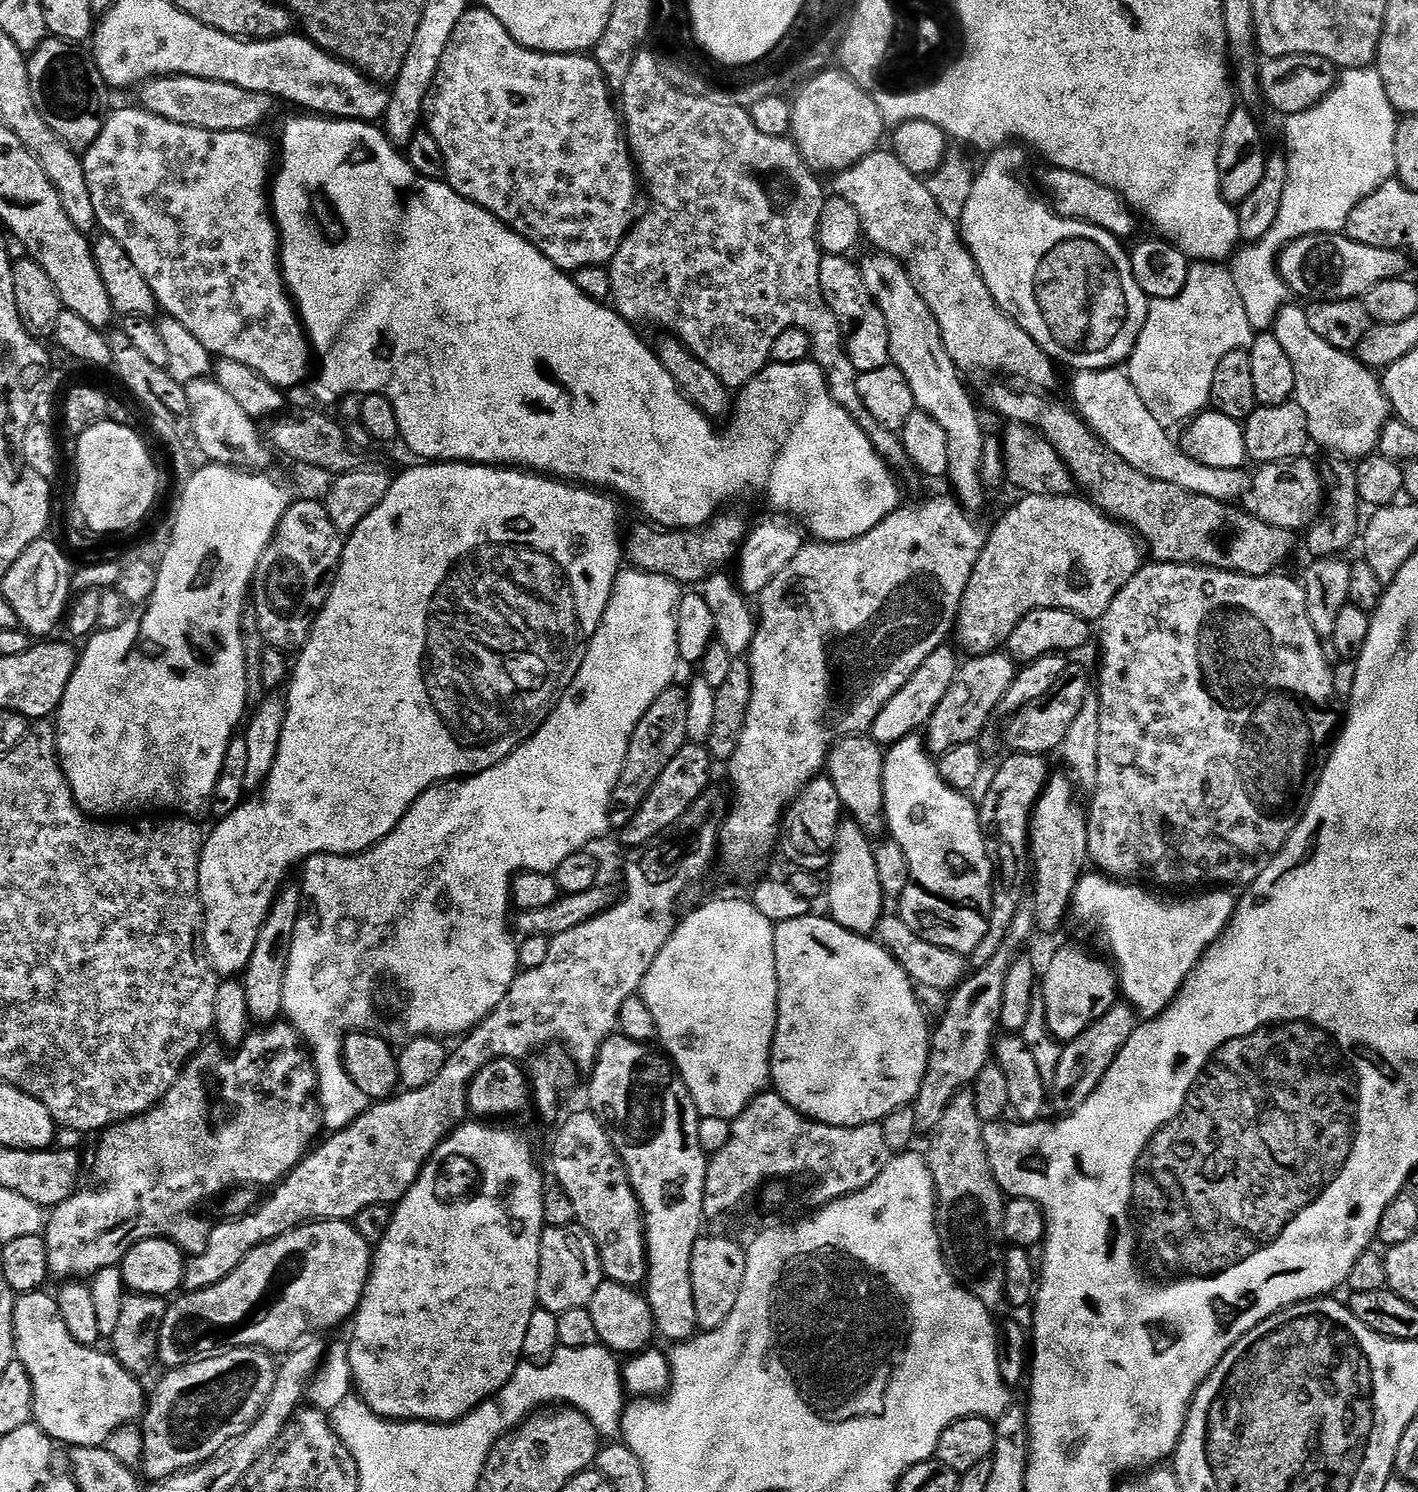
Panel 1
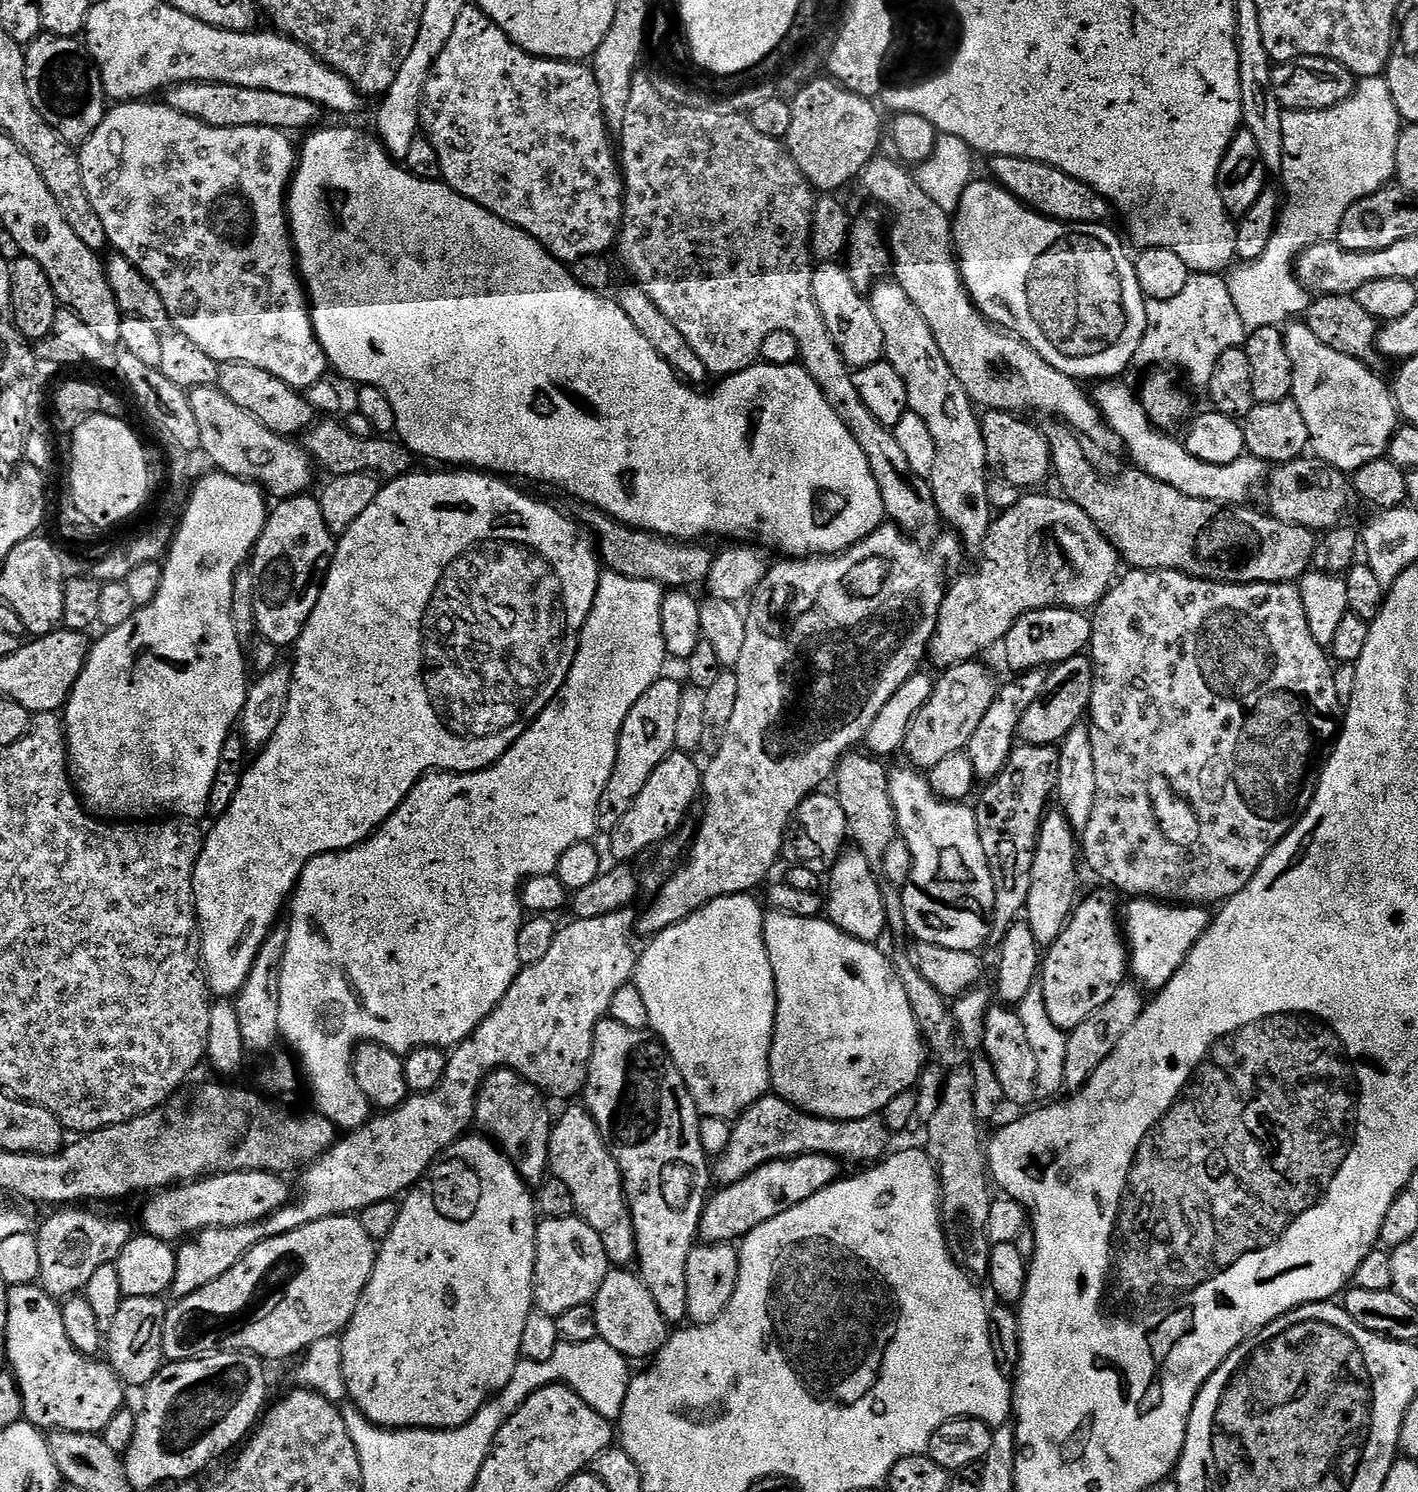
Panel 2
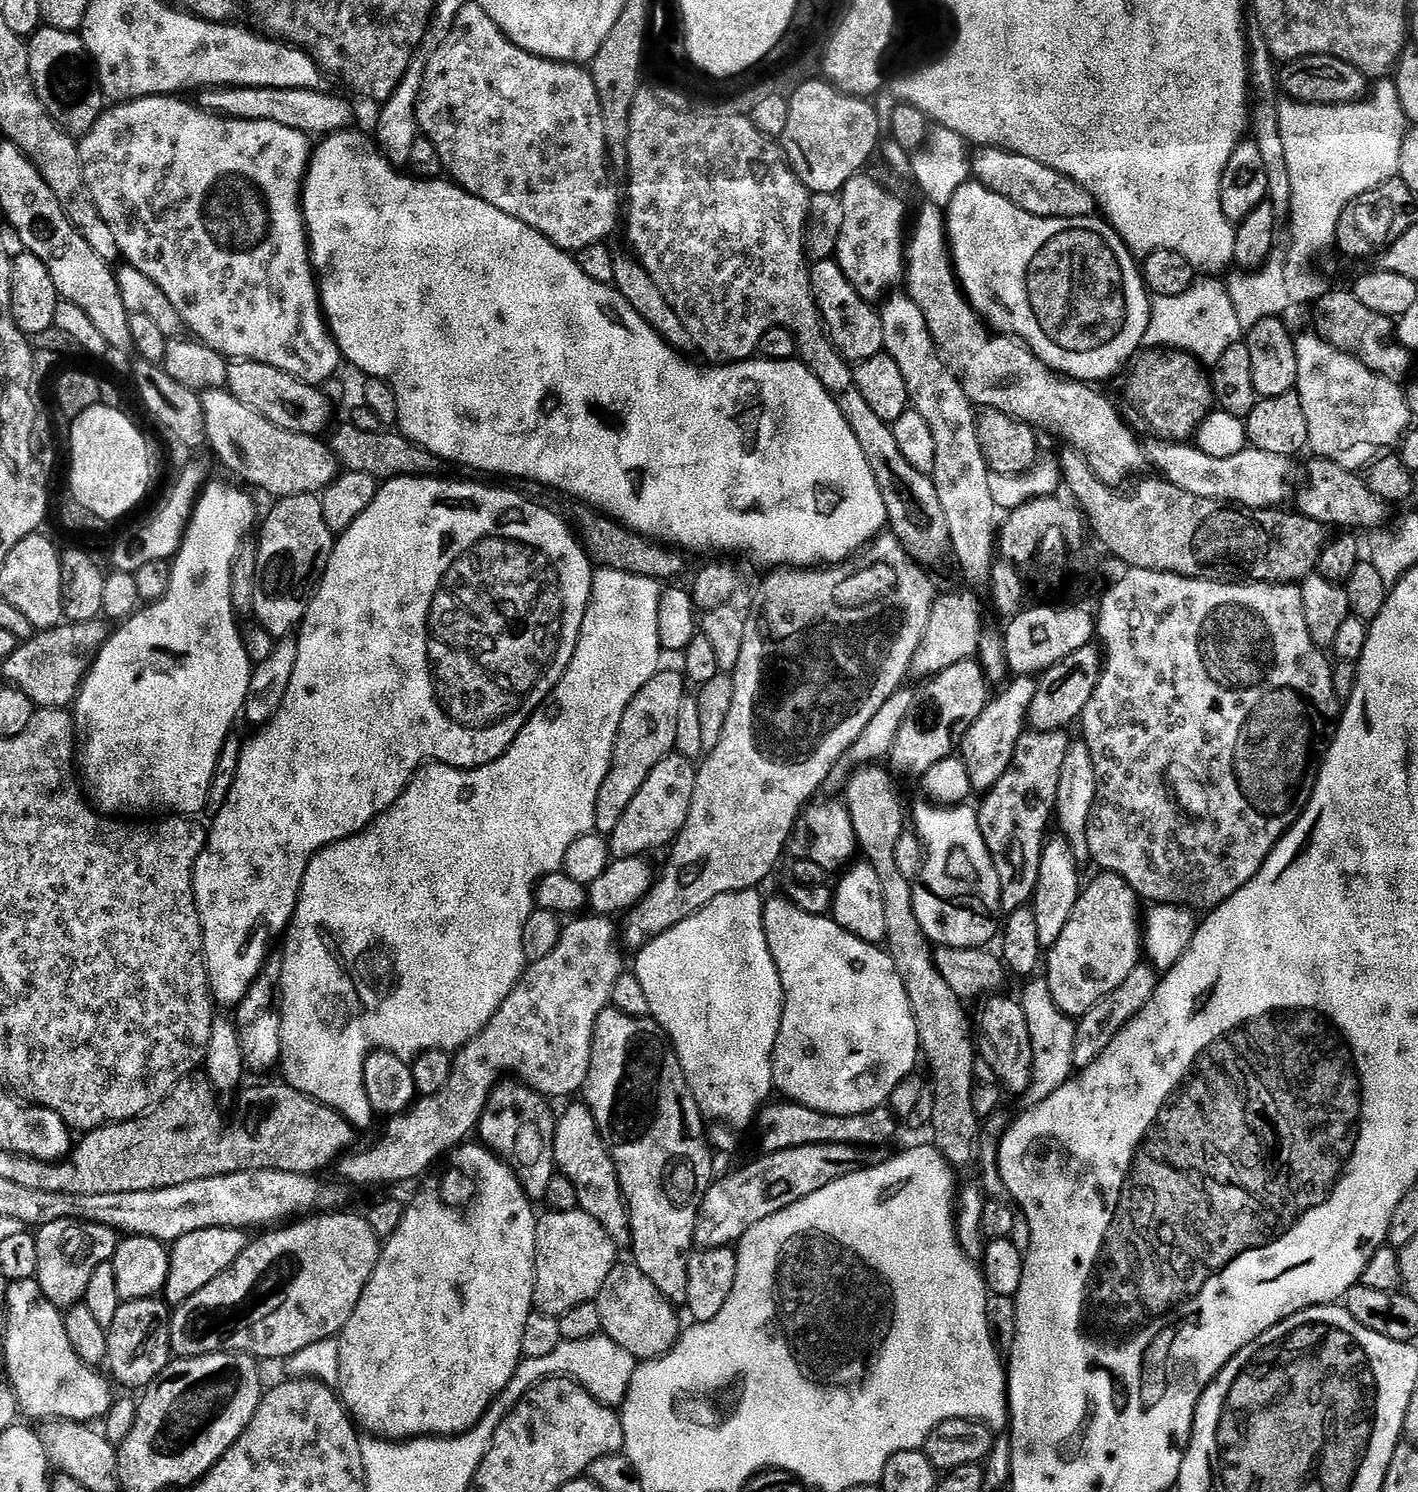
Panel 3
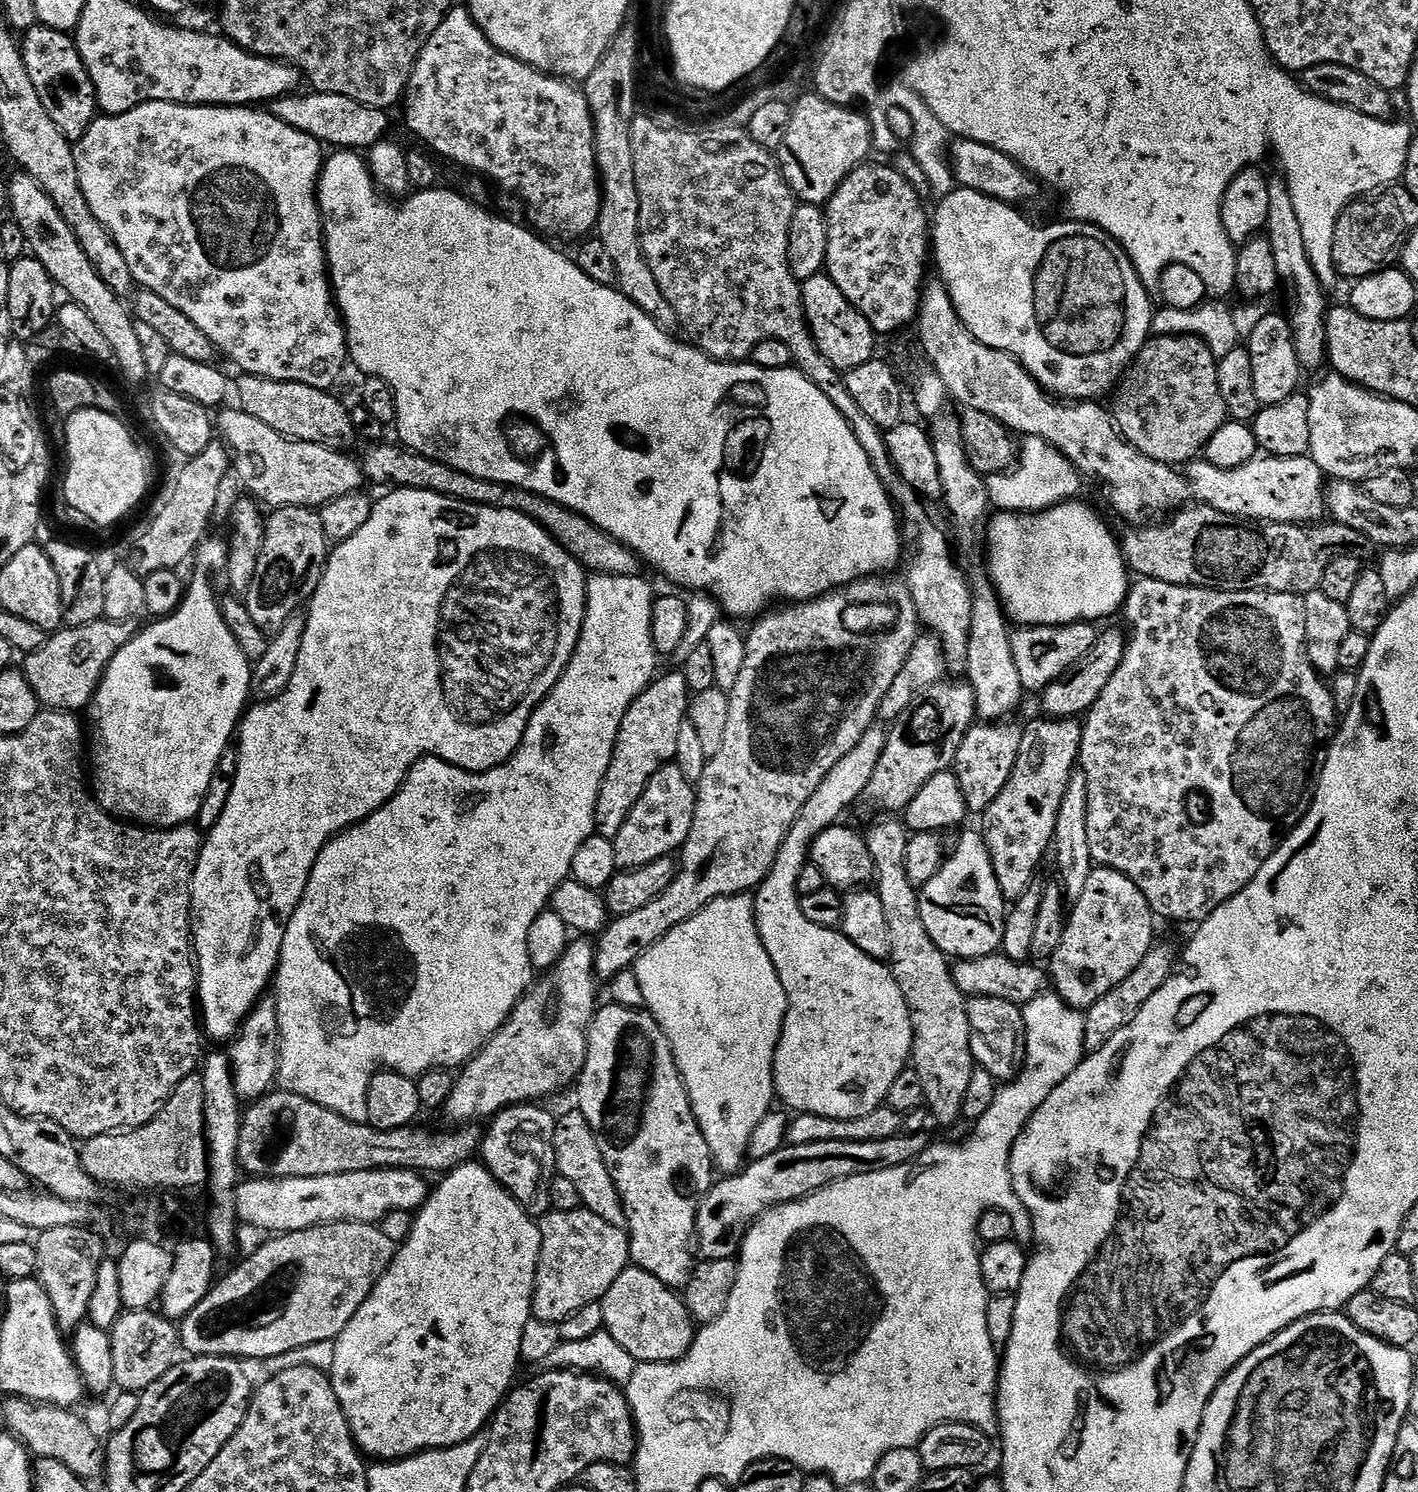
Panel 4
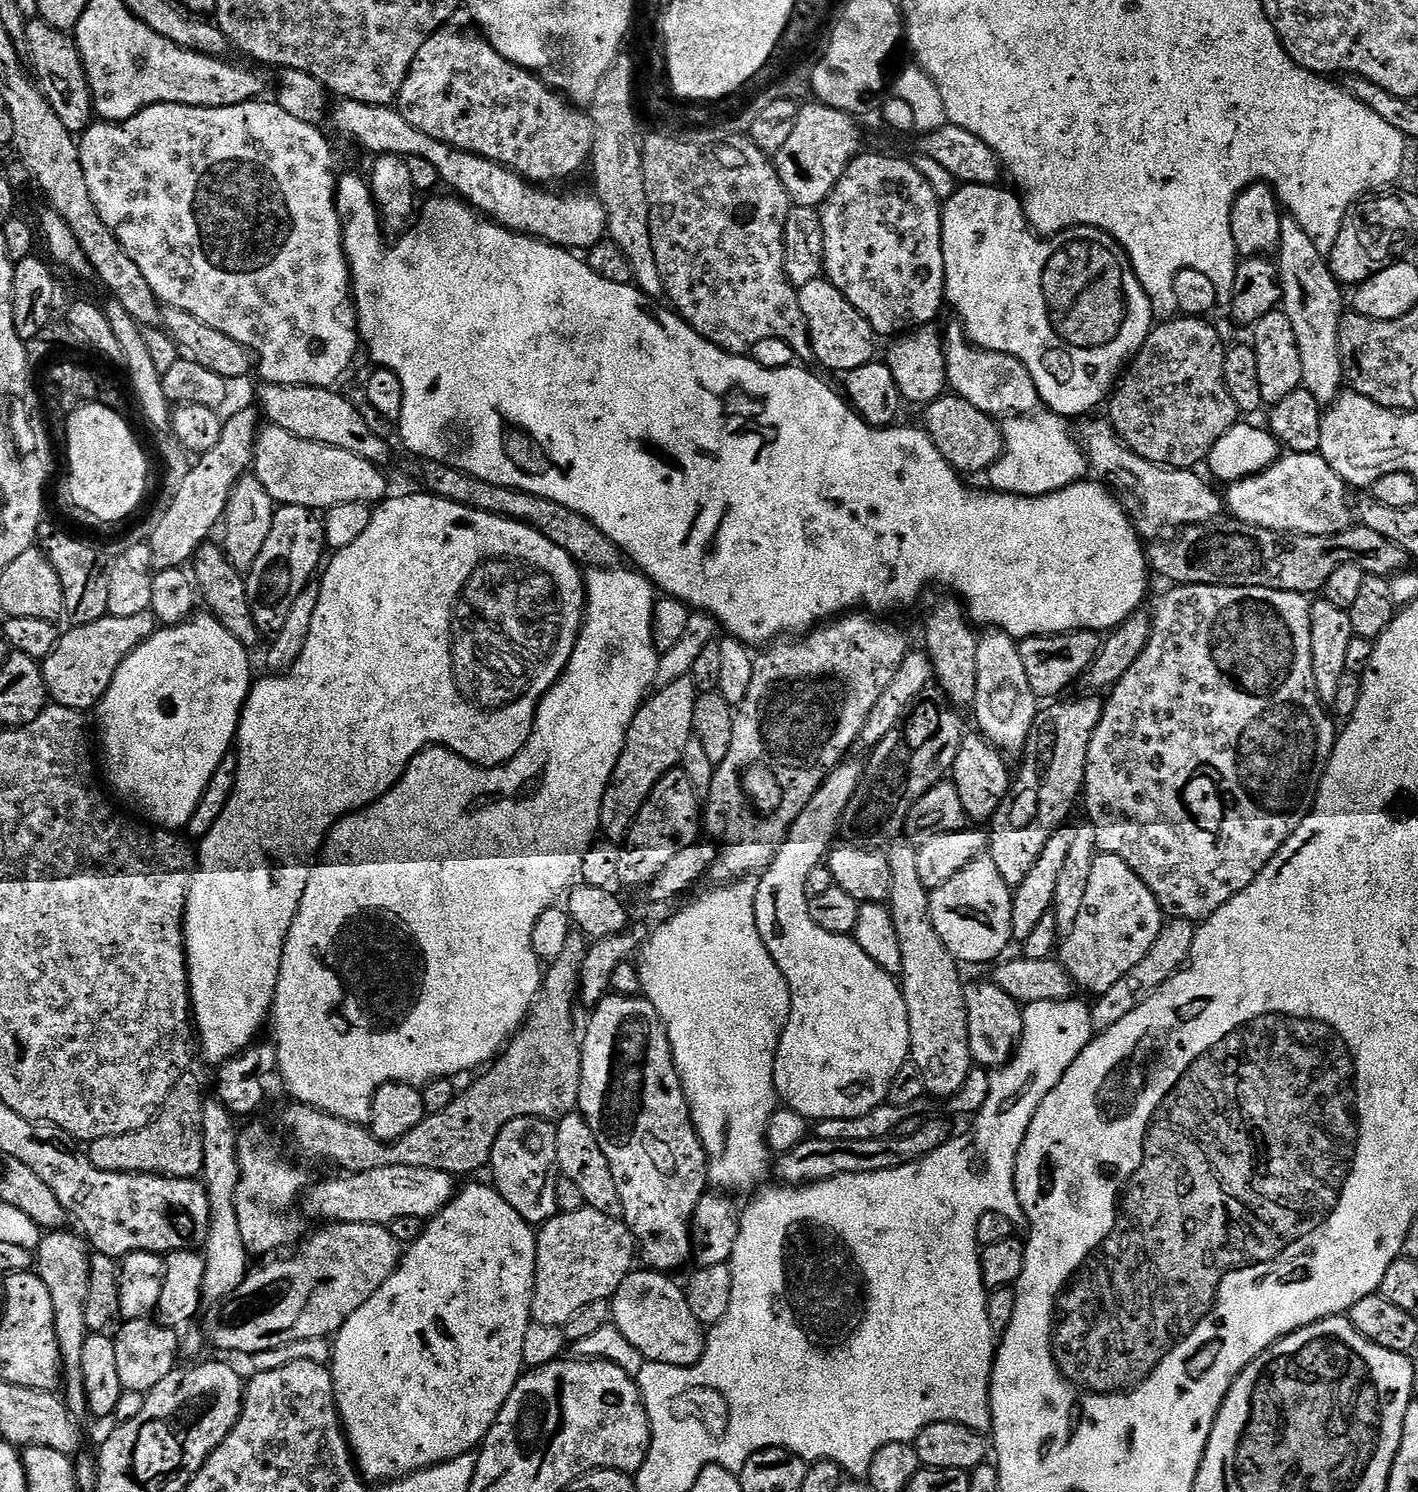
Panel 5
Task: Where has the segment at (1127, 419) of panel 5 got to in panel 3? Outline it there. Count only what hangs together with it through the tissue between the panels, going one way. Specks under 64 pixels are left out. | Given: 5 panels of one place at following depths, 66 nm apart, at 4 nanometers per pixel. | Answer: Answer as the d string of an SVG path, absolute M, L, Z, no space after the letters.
M1169 347L1145 351L1131 365L1131 368L1132 373L1128 376L1128 385L1124 388L1124 396L1128 399L1129 406L1144 419L1145 426L1154 435L1161 436L1161 441L1164 442L1191 441L1203 426L1204 420L1214 411L1214 405L1216 404L1216 394L1212 389L1209 369L1191 353Z

